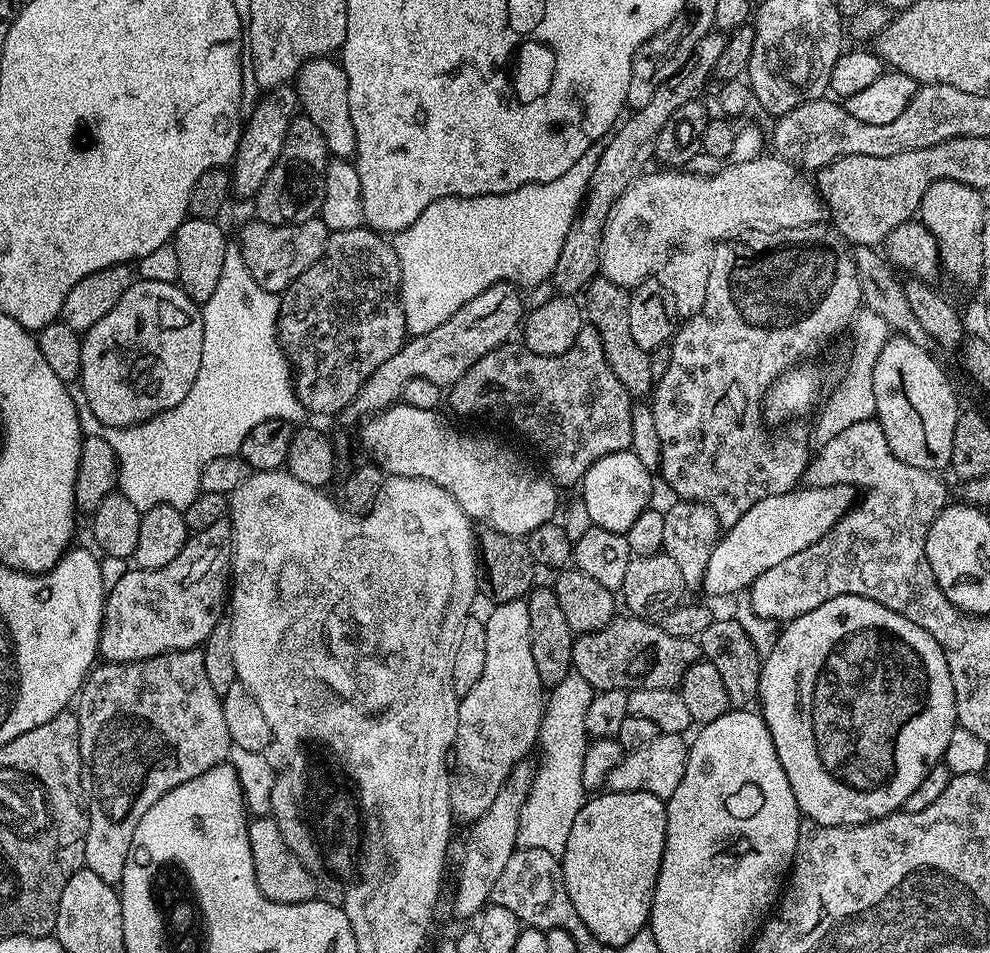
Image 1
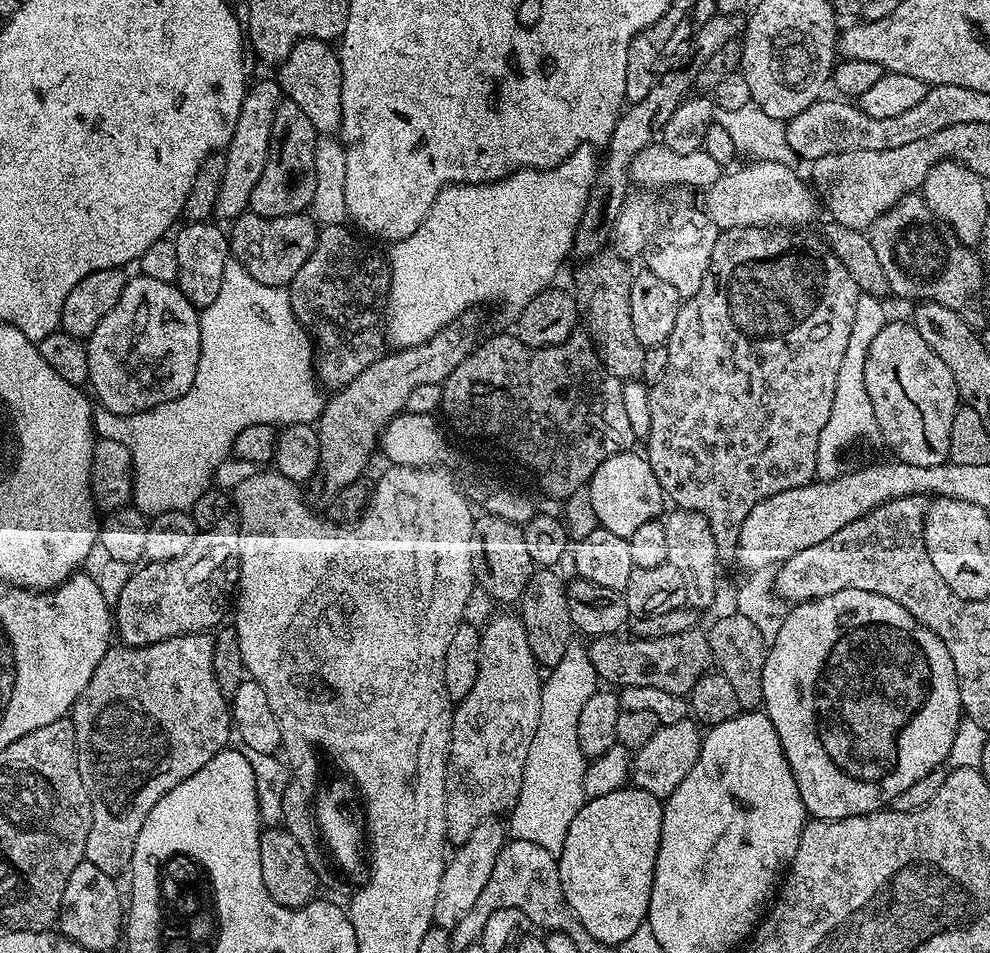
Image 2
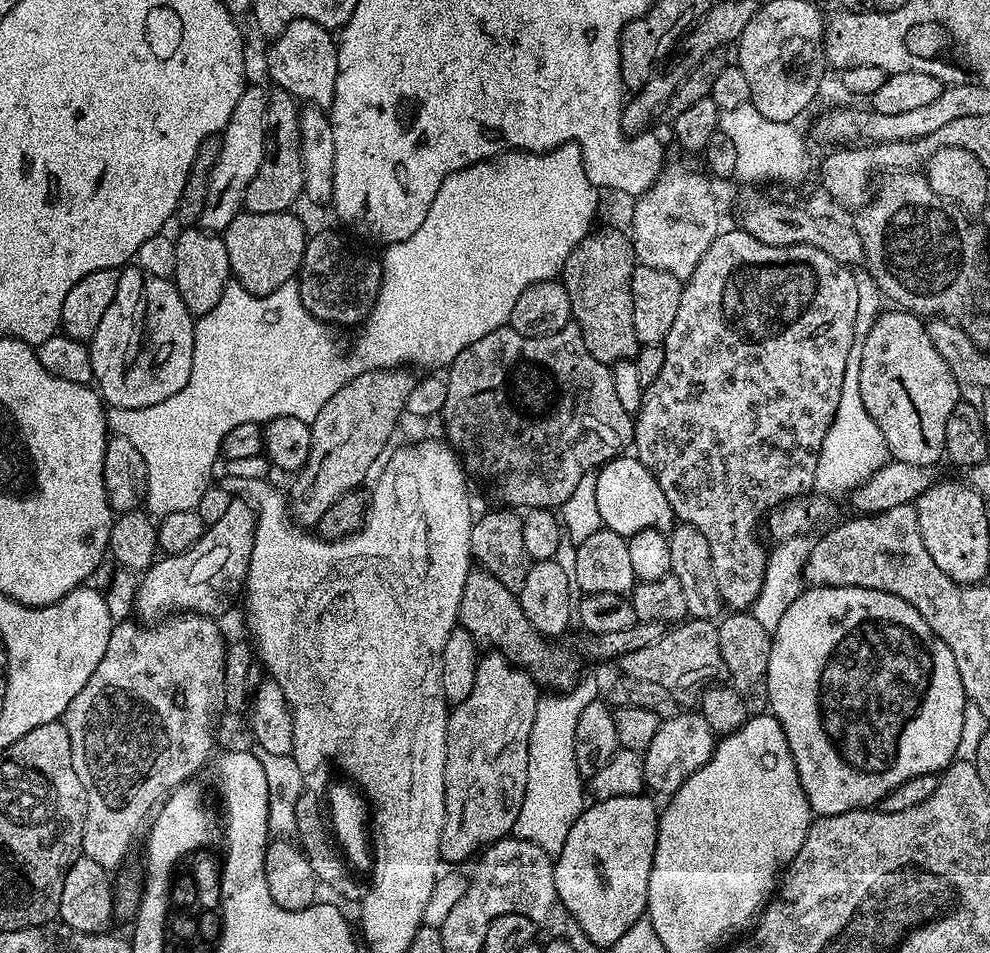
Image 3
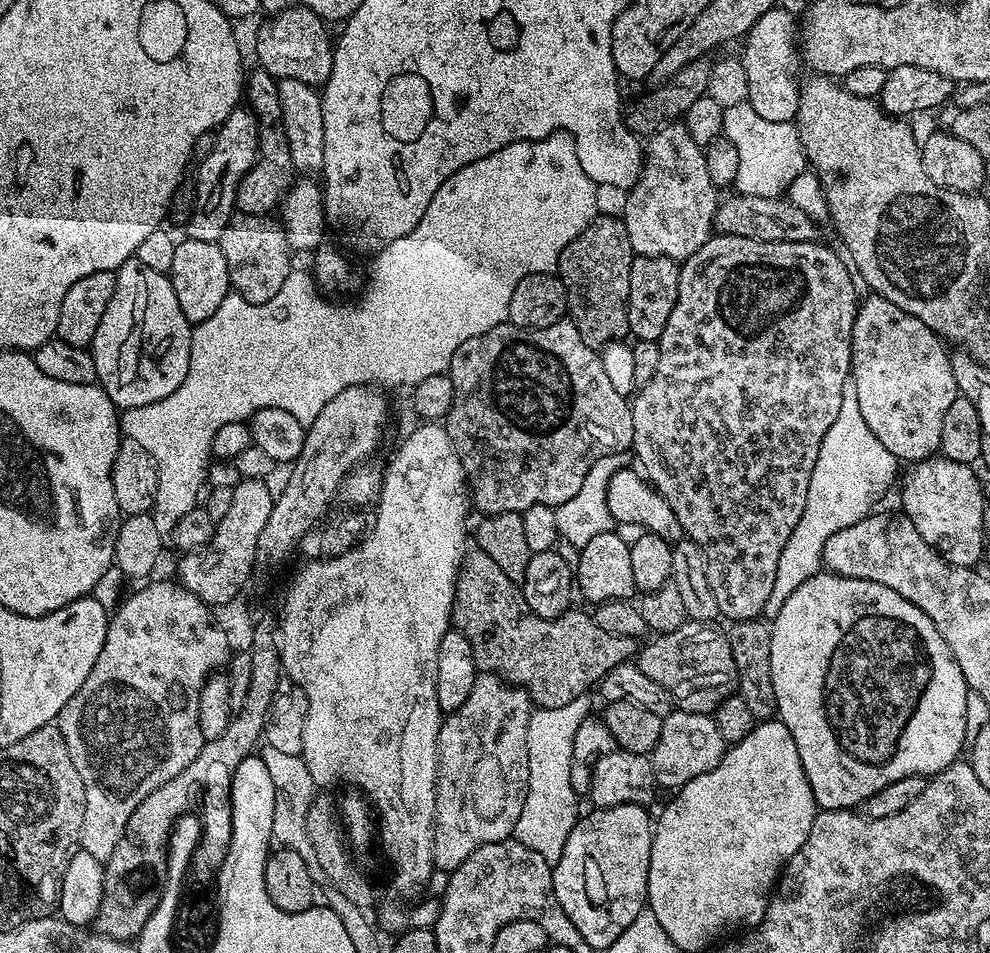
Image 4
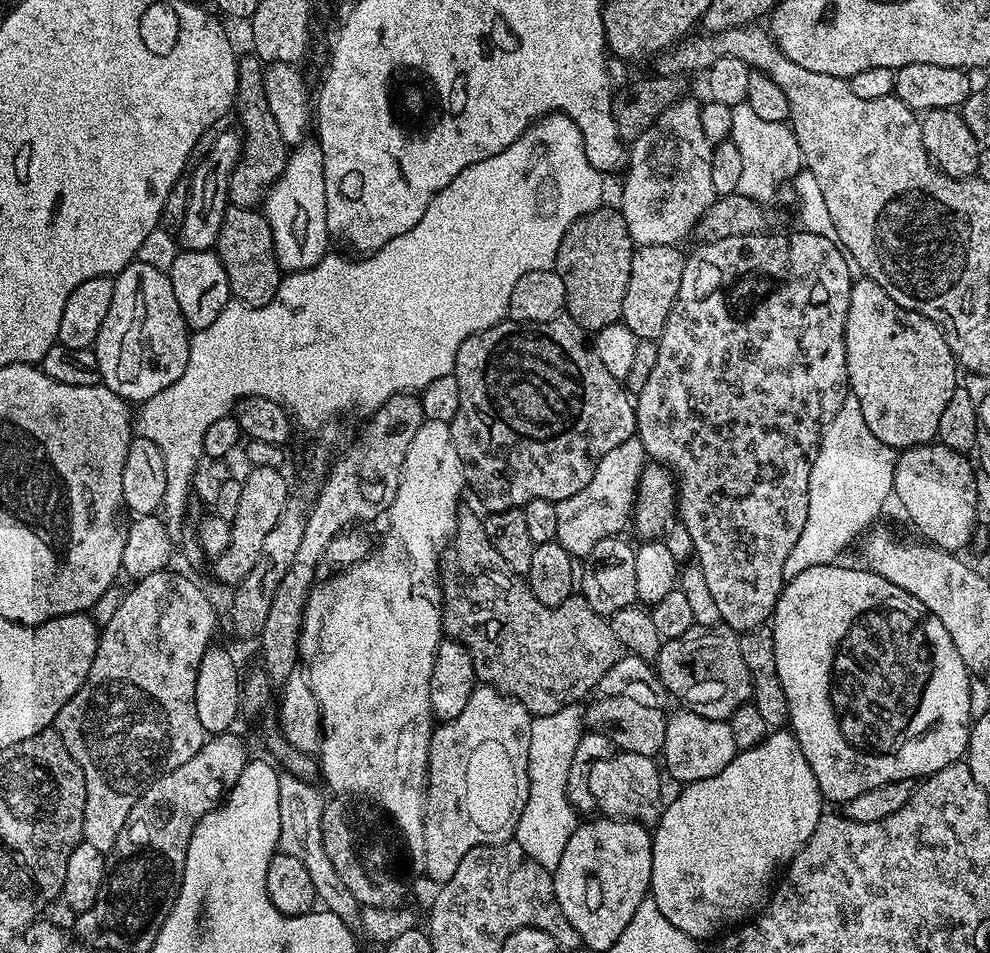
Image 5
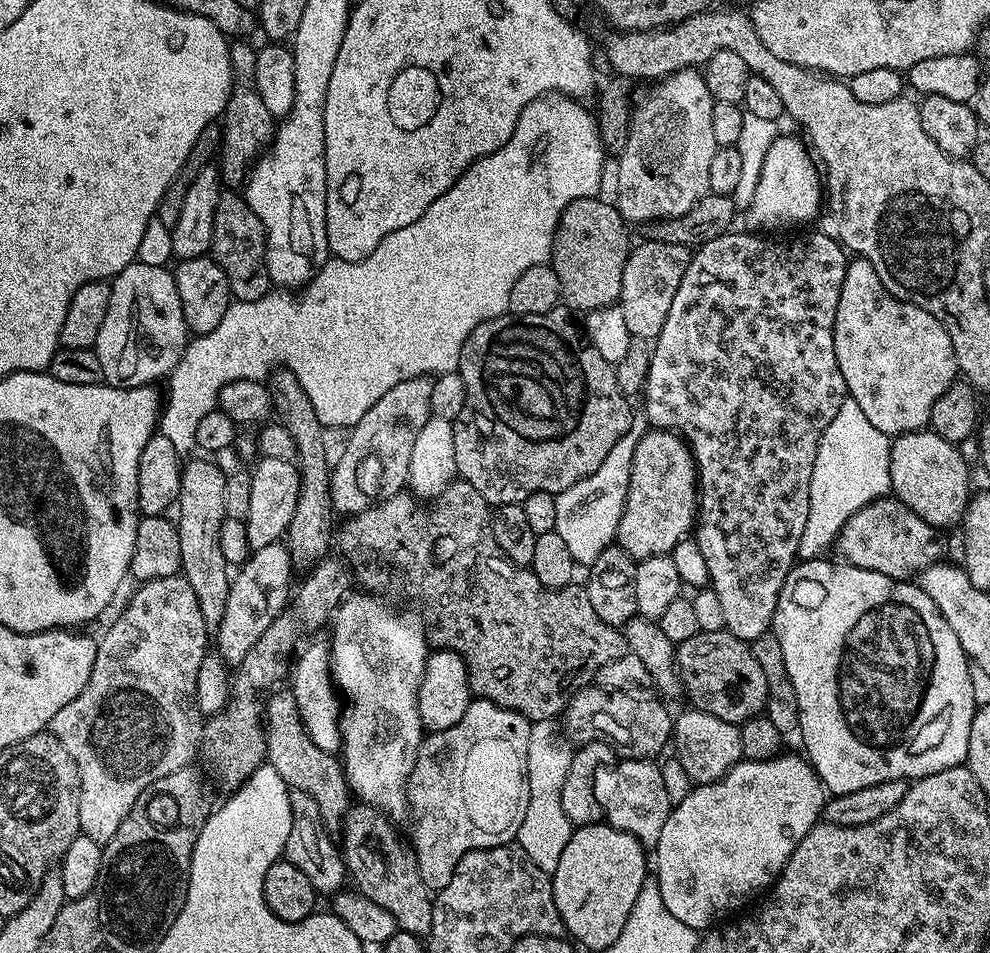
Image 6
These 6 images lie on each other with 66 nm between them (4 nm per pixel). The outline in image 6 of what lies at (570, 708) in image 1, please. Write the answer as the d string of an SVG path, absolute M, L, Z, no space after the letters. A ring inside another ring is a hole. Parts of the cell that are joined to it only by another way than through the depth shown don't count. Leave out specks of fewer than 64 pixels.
M555 719L537 720L530 730L530 746L528 747L528 781L530 782L530 802L526 806L526 814L522 818L522 826L518 830L515 843L526 850L530 862L538 866L538 870L551 874L558 858L562 858L562 850L566 839L566 813L562 810L562 786L566 782L566 770L572 761L574 748L562 735Z

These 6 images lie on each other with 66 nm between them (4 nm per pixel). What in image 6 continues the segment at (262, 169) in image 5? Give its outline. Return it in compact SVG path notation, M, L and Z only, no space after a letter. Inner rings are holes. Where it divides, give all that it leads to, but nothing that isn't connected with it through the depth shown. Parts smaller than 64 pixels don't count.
M236 42L230 47L232 93L224 107L218 149L218 171L223 187L228 190L239 189L247 181L250 169L256 164L261 153L271 145L274 135L274 117L266 110L261 98L258 98L254 82L257 49L244 43L248 42Z

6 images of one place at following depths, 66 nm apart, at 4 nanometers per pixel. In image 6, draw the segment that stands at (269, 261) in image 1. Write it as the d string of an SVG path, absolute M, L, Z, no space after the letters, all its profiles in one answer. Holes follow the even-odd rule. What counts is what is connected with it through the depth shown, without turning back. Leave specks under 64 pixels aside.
M236 190L221 191L218 198L218 210L214 210L214 234L210 255L218 262L218 266L222 266L222 274L226 274L226 282L236 300L254 302L273 291L274 285L266 262L267 249L268 233L264 231L262 222L258 222L258 214L254 214L254 210L250 210L250 206L244 201L243 195Z

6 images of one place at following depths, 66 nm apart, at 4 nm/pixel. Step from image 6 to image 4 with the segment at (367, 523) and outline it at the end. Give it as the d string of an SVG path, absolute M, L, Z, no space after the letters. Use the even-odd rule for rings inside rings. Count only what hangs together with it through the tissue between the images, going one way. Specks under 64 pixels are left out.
M472 550L460 563L460 572L456 576L456 593L452 603L452 624L455 631L460 632L470 642L470 650L474 650L474 662L480 672L492 672L500 676L507 684L526 690L536 708L553 708L566 706L566 702L574 702L574 698L585 695L588 687L599 685L600 680L614 666L629 663L639 653L642 644L635 636L610 634L610 630L602 630L598 626L595 615L569 610L558 618L547 620L538 618L530 606L526 606L526 598L521 585L515 580L506 578L502 569L490 559L490 554Z

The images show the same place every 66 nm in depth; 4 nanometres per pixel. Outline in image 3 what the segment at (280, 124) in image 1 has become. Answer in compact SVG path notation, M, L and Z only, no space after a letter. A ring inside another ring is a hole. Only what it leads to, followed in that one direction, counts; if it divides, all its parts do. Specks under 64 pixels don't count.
M247 85L238 102L234 105L234 114L230 114L230 122L226 122L220 136L222 150L208 175L206 203L202 206L199 227L205 232L223 233L225 228L234 222L234 218L244 208L246 186L254 182L254 174L258 174L258 166L262 166L262 158L266 150L268 137L268 92L260 86Z

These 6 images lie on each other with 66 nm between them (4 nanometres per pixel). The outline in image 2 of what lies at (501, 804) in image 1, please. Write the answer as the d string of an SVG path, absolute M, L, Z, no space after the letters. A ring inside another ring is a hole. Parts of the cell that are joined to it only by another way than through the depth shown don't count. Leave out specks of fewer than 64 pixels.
M500 818L484 820L474 826L474 834L470 834L470 838L466 838L466 842L453 851L456 853L447 857L442 882L438 882L438 902L434 902L435 927L451 930L474 908L474 902L478 902L478 894L482 894L482 890L486 890L486 882L490 882L494 862L498 862L498 854L504 849L505 843L505 821Z

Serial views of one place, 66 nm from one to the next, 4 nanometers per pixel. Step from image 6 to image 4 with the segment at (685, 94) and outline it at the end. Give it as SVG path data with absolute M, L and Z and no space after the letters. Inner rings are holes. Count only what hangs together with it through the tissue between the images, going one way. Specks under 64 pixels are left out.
M669 122L647 137L644 144L644 169L640 180L627 193L622 219L630 234L630 246L636 256L661 256L677 262L689 260L714 232L718 189L710 182L704 148L686 130L683 122Z

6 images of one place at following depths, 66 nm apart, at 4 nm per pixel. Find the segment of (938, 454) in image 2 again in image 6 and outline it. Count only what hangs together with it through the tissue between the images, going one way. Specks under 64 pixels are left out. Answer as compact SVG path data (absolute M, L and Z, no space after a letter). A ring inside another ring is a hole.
M852 258L849 259L848 269L842 278L842 294L838 294L838 314L834 318L832 333L834 334L834 358L838 358L838 370L842 370L842 378L848 387L848 396L854 402L858 402L858 406L866 414L866 419L876 429L882 430L882 434L886 434L889 438L895 438L901 436L903 432L919 432L929 427L934 402L938 402L938 398L946 394L946 390L958 376L954 346L950 346L950 334L946 334L946 326L942 326L942 322L934 318L934 314L926 314L922 306L914 306L911 300L899 300L897 296L890 294L890 290L882 286L882 278L878 278L878 273L874 271L874 266L870 266L870 262L866 262L863 258Z

